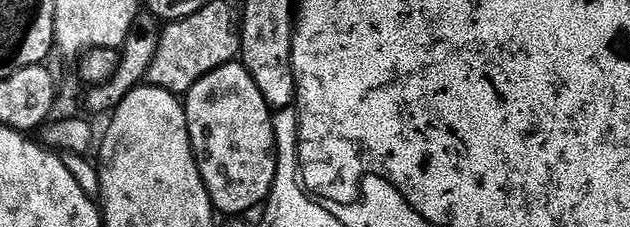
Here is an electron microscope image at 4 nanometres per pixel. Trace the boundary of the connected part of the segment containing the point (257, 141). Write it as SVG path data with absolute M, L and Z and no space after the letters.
M224 62L215 65L207 72L203 73L194 84L186 89L187 100L185 96L185 111L187 113L187 129L189 130L189 138L191 139L191 147L195 150L195 158L199 161L199 173L203 176L203 183L207 185L207 193L211 195L212 205L218 206L220 209L231 208L234 204L239 204L242 200L247 200L250 196L266 194L271 191L271 183L275 177L275 161L277 159L277 149L275 146L275 121L273 119L272 105L261 94L261 90L257 86L257 82L253 78L253 74L247 69L246 63L231 64L232 62Z

